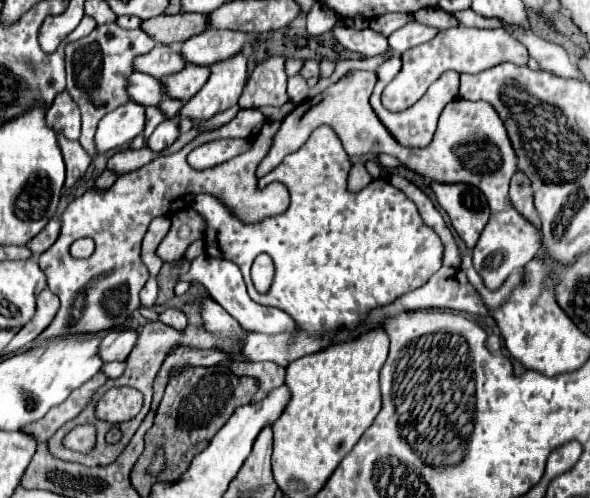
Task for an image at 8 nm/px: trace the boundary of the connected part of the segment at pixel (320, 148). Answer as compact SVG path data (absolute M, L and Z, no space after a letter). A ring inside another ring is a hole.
M320 125L296 153L286 155L284 161L274 171L258 179L258 187L266 187L272 181L280 181L288 187L290 207L284 213L276 215L276 219L264 219L260 223L244 223L214 195L200 193L194 199L192 207L208 223L204 235L208 255L220 255L236 263L244 275L248 293L256 303L278 307L288 315L292 315L298 323L296 335L268 337L249 332L242 343L242 353L250 361L274 361L280 363L282 367L288 367L292 361L331 345L332 333L340 330L353 331L360 321L364 321L370 309L392 303L396 297L412 289L418 289L440 269L442 243L438 235L422 223L416 205L410 199L406 199L402 191L392 187L386 181L386 177L374 179L368 187L364 187L358 193L348 193L346 177L351 167L352 164L346 151L342 149L342 141L336 135L336 131L332 131L332 127ZM258 253L268 253L276 265L274 281L266 295L258 295L250 279L250 265Z

